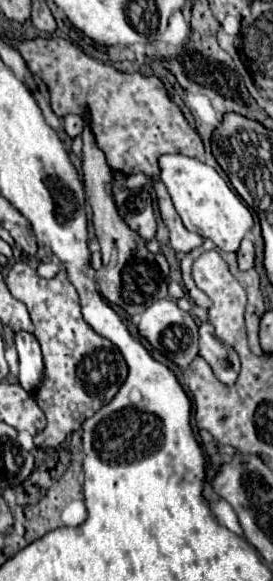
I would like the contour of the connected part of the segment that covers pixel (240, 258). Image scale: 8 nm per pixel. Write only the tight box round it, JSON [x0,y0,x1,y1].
[237,237,255,271]

